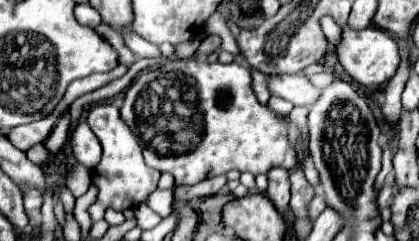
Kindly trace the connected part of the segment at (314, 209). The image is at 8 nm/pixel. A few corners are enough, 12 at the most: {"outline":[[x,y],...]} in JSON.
{"outline":[[321,193],[307,205],[307,219],[313,221],[321,215],[325,205]]}

